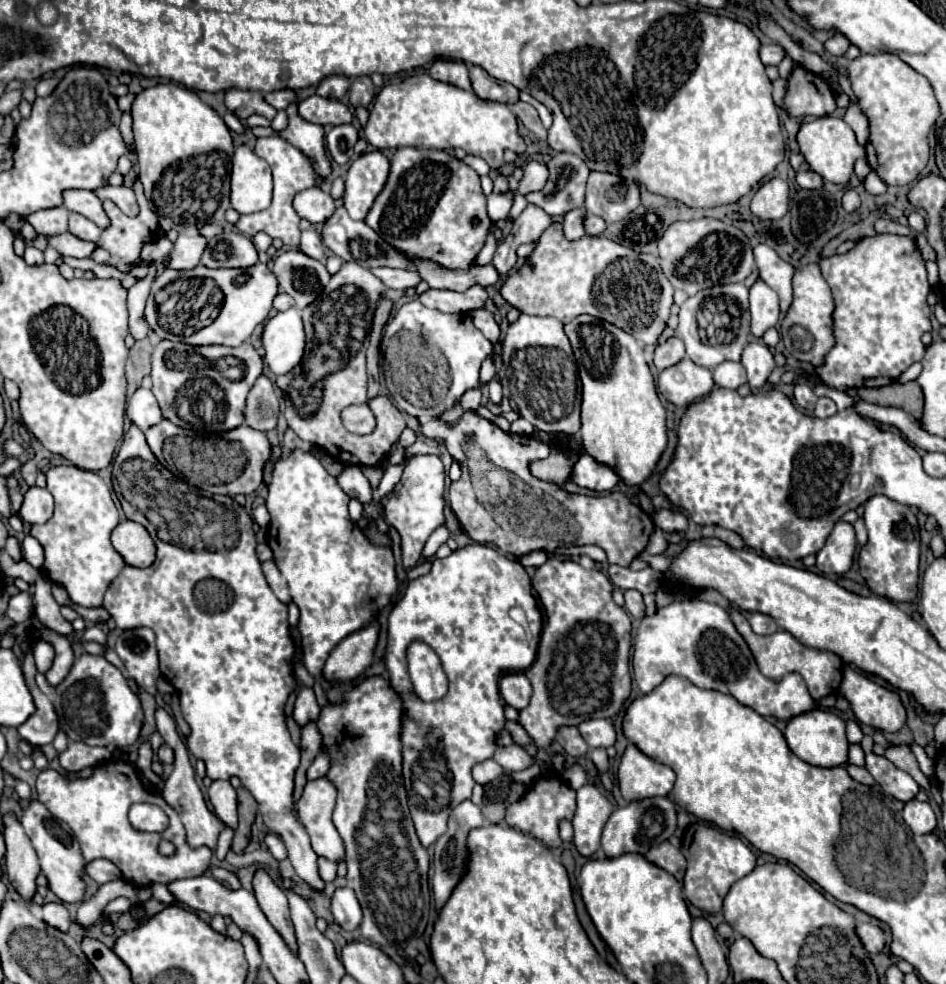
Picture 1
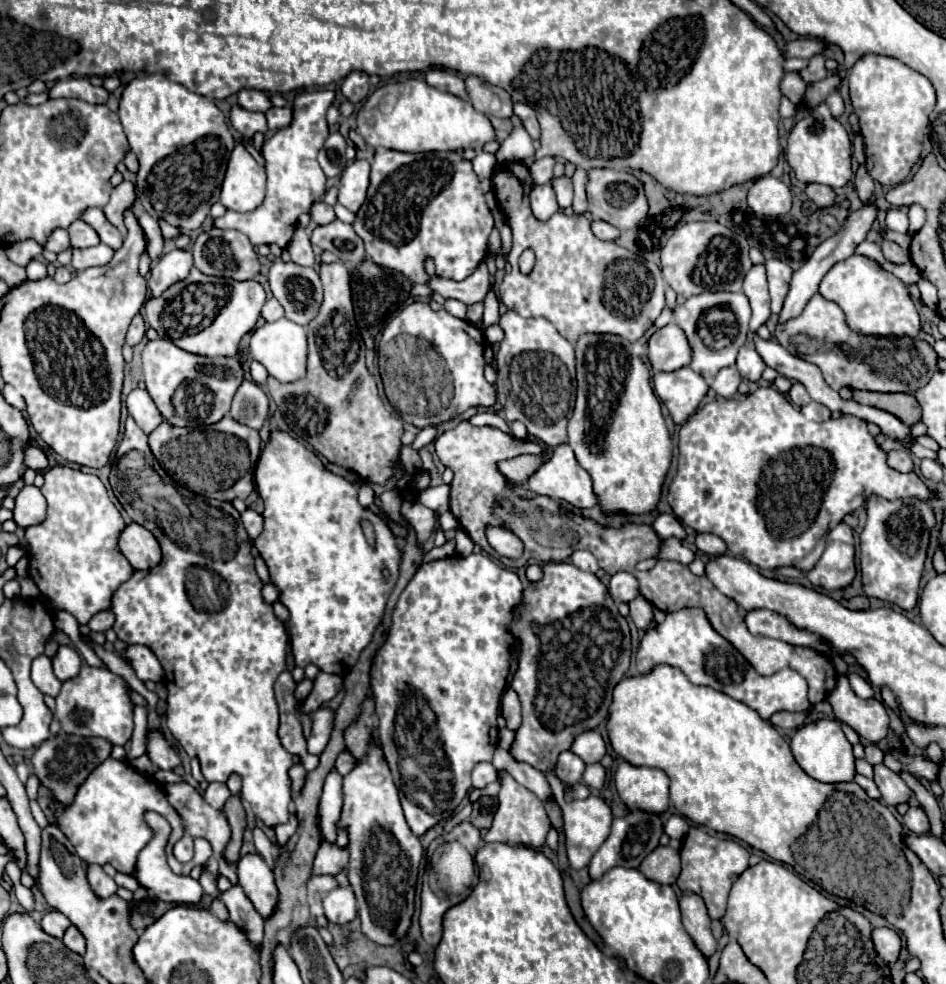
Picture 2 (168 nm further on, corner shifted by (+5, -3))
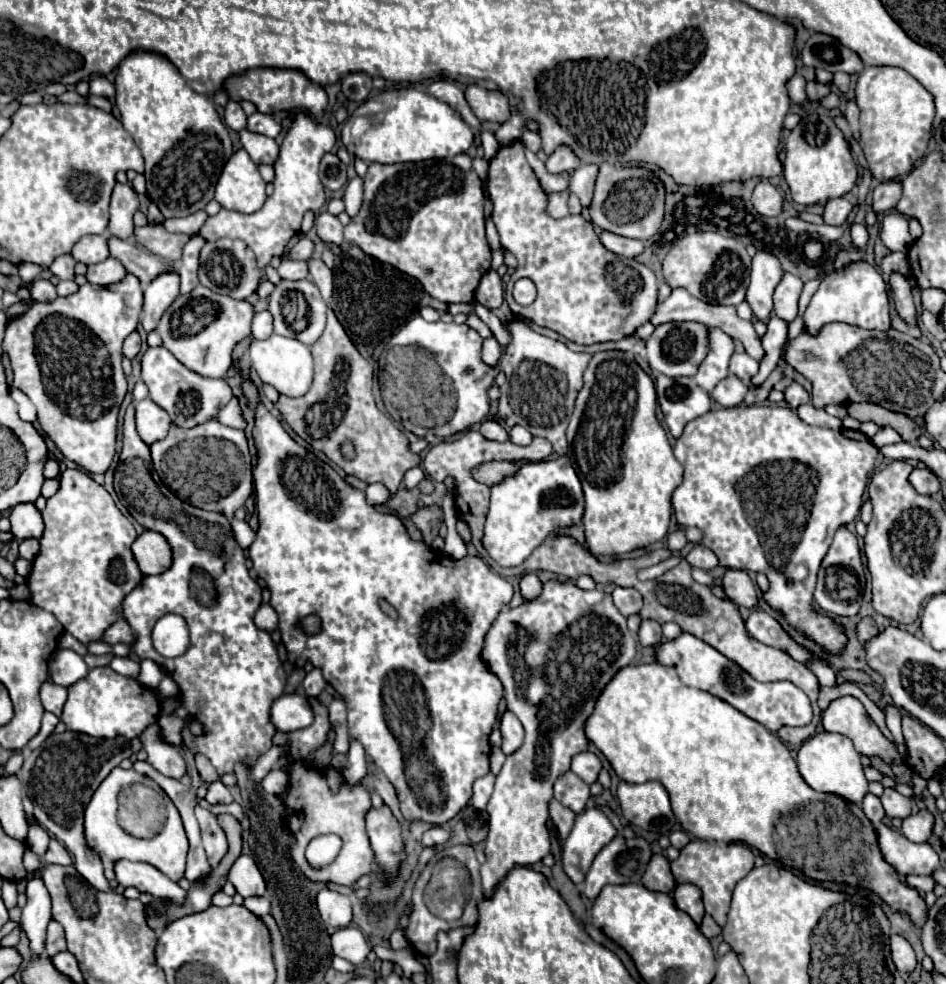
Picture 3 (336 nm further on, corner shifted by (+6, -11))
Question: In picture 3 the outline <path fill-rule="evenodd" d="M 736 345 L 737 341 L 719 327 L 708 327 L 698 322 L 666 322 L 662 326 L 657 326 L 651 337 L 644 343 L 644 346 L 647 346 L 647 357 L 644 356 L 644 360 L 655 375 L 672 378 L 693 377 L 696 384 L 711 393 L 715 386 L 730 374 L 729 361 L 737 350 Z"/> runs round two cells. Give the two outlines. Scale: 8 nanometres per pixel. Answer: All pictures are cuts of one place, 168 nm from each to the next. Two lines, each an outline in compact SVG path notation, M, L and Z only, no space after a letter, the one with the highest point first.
M666 322L657 326L651 337L644 343L647 357L644 360L653 374L675 377L692 377L699 369L700 362L708 354L708 326L698 322Z
M708 327L707 334L708 354L692 377L703 390L711 393L715 386L730 374L729 361L737 350L737 341L719 327Z

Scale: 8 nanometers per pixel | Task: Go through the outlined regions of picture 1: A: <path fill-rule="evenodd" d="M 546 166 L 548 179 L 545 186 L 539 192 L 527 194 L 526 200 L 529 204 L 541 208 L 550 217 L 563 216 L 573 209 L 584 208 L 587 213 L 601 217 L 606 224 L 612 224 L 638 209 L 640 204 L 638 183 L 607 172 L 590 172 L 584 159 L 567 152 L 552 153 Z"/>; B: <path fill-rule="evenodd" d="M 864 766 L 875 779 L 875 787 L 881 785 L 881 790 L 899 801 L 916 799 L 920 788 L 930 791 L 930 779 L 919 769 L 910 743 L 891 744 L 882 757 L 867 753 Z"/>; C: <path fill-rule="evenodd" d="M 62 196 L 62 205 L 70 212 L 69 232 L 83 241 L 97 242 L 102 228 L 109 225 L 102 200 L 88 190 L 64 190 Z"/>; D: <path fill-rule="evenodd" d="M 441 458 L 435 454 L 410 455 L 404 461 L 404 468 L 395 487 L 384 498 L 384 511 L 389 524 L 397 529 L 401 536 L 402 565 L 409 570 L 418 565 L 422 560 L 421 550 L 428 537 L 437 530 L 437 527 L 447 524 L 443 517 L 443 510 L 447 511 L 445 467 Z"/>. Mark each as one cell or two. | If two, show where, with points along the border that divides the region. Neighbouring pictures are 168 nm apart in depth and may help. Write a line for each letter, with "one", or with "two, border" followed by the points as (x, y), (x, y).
A: two, border (590, 172), (585, 183), (584, 207)
B: two, border (884, 755), (890, 762), (904, 770), (920, 787)
C: two, border (70, 212), (79, 212), (101, 228)
D: one

